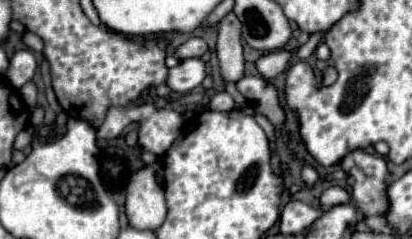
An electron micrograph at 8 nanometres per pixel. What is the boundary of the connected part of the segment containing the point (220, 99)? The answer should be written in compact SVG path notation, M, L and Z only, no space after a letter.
M219 91L211 97L209 109L211 111L231 111L233 109L233 97L227 91Z

